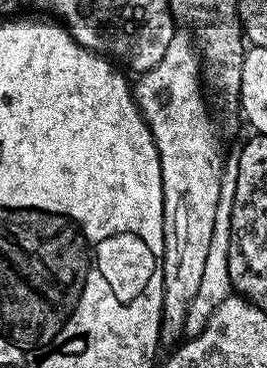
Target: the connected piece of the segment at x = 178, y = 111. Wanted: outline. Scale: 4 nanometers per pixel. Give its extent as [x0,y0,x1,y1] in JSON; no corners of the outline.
[136,32,226,347]

